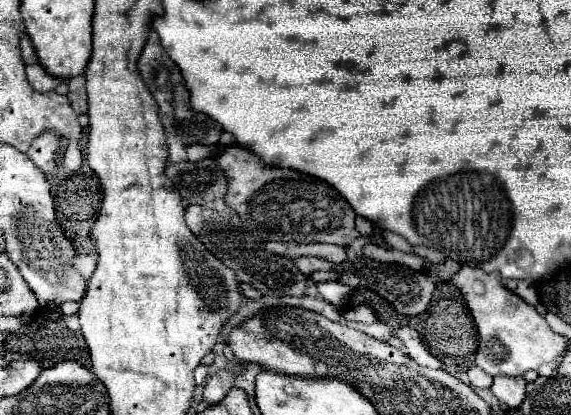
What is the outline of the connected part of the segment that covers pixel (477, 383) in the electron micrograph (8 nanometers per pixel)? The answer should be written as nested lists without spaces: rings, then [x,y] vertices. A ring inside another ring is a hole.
[[[472,365],[472,367],[468,369],[468,379],[470,379],[470,385],[472,385],[472,387],[482,387],[482,389],[486,389],[486,387],[492,385],[492,377],[490,377],[488,373],[484,373],[482,369],[478,369],[476,365]]]

